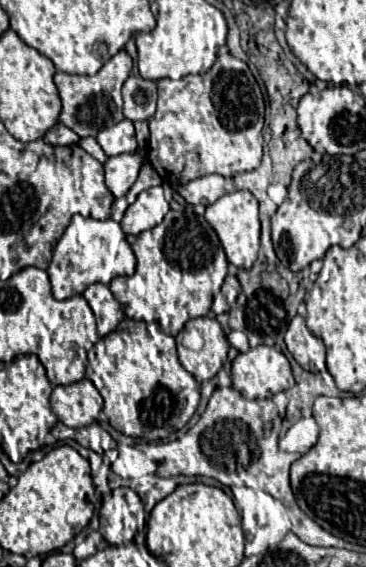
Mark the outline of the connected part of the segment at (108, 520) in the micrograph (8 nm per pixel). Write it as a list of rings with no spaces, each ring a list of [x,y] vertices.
[[[119,487],[112,491],[110,498],[100,508],[100,534],[110,545],[132,541],[138,528],[146,527],[147,514],[142,500],[130,488]]]

